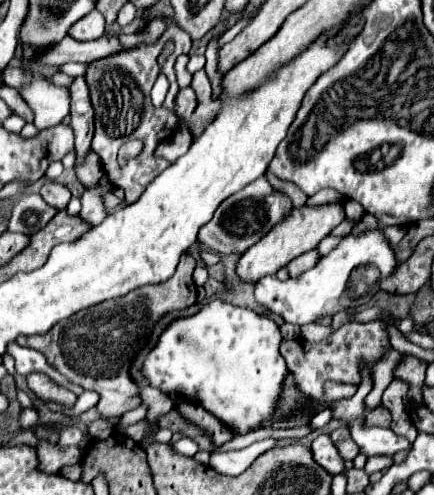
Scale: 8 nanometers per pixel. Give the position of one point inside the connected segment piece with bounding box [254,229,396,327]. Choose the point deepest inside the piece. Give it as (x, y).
(347, 277)

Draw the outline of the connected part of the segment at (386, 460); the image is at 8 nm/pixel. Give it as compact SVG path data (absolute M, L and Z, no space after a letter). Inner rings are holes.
M368 457L364 471L368 475L372 475L374 471L382 471L382 469L386 469L390 465L392 465L392 457Z

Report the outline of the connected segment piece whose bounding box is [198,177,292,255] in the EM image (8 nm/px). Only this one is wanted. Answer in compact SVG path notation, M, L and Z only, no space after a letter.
M260 177L218 205L214 217L206 225L200 227L198 241L214 249L216 253L222 253L222 255L238 253L240 255L246 249L250 249L254 243L258 243L274 225L278 225L290 213L292 213L292 201L288 199L288 195L272 189L268 179Z

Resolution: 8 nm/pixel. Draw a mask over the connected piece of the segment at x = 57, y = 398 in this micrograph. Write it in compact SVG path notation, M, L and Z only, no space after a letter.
M30 375L28 377L28 389L36 395L36 399L58 403L58 405L64 405L64 407L72 407L78 399L68 389L56 387L56 383L50 377L44 377L44 375Z

